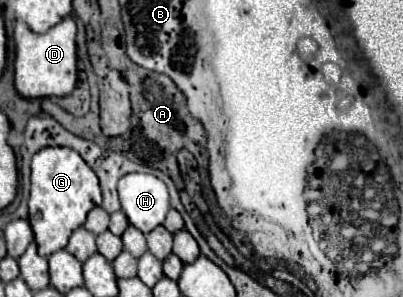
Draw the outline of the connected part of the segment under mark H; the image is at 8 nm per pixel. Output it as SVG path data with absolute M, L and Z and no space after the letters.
M127 173L119 181L119 201L129 223L141 233L153 231L169 211L167 185L155 175Z

